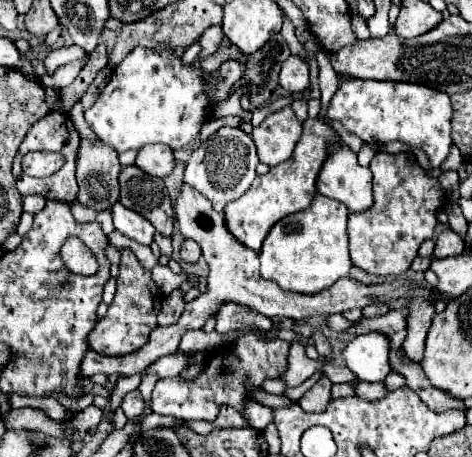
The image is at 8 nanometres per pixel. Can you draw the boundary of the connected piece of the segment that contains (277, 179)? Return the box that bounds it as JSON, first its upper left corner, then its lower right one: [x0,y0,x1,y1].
[224,118,340,252]

